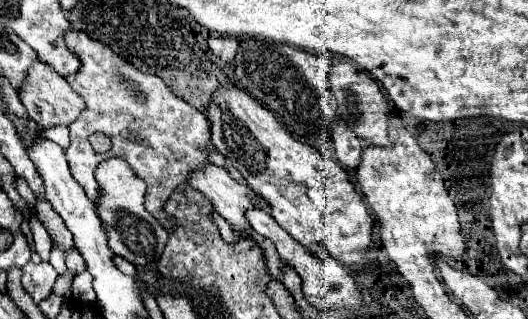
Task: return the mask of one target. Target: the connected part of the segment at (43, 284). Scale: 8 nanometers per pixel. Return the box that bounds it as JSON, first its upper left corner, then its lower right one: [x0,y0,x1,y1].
[22,261,58,303]

